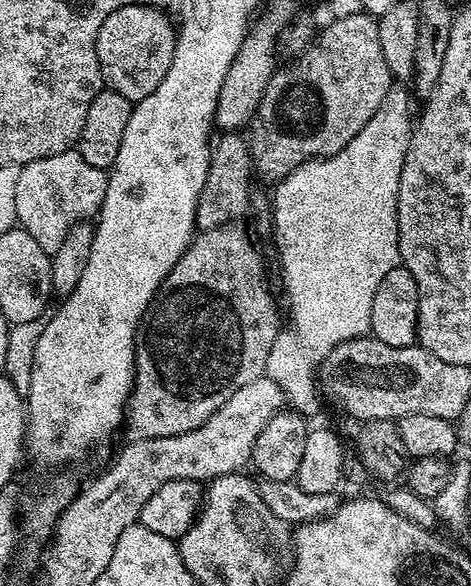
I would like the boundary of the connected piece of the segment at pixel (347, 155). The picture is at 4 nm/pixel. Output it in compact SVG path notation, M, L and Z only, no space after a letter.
M393 82L392 88L386 93L376 116L370 121L366 121L366 125L358 133L358 137L354 137L354 141L350 141L350 145L346 145L346 149L334 153L329 159L311 159L310 162L294 169L285 179L281 179L275 184L276 199L274 195L270 223L276 226L276 251L280 254L280 267L284 270L284 287L288 290L288 311L292 314L292 327L296 330L296 339L277 337L274 341L274 349L270 349L270 357L266 357L264 375L280 386L285 400L305 417L313 417L312 415L316 415L320 411L320 399L316 396L316 387L318 391L317 373L324 356L330 354L338 345L351 339L363 339L371 332L370 309L374 305L374 293L378 293L378 284L381 283L382 277L386 277L386 273L390 273L390 269L396 267L394 257L388 257L388 247L400 247L398 245L398 181L402 177L402 165L406 161L406 149L410 145L414 126L414 111L412 115L412 107L408 104L408 95L410 99L409 88L403 82Z

